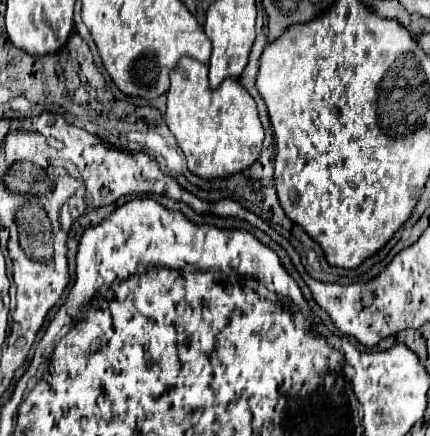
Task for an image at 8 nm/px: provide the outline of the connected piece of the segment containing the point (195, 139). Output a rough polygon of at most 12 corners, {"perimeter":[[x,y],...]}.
{"perimeter":[[171,70],[165,122],[201,178],[249,168],[263,142],[239,80]]}

